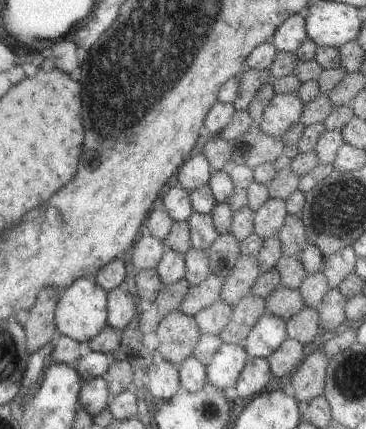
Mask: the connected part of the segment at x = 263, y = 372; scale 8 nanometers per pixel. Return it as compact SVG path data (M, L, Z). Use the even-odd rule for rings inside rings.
M249 358L234 382L230 395L242 399L257 396L265 391L264 387L270 379L272 375L266 358Z

